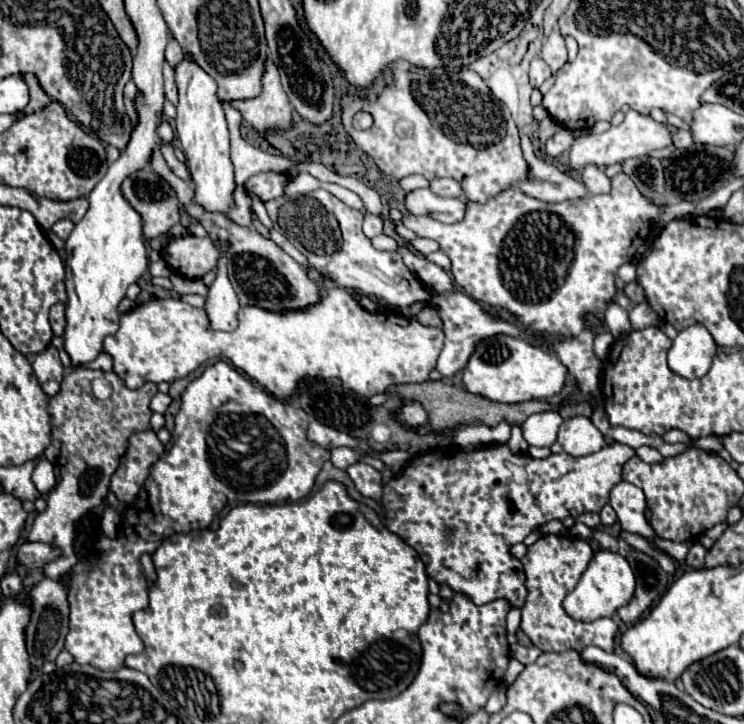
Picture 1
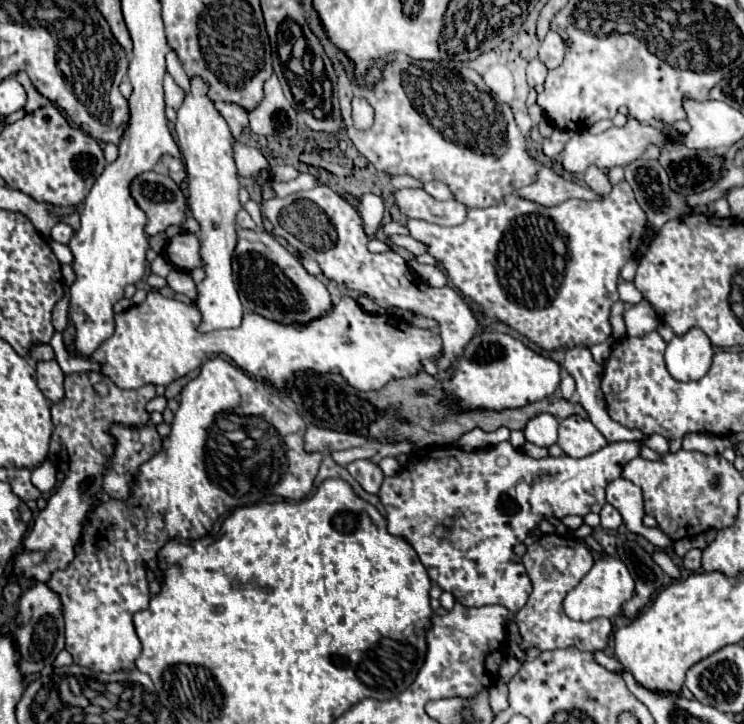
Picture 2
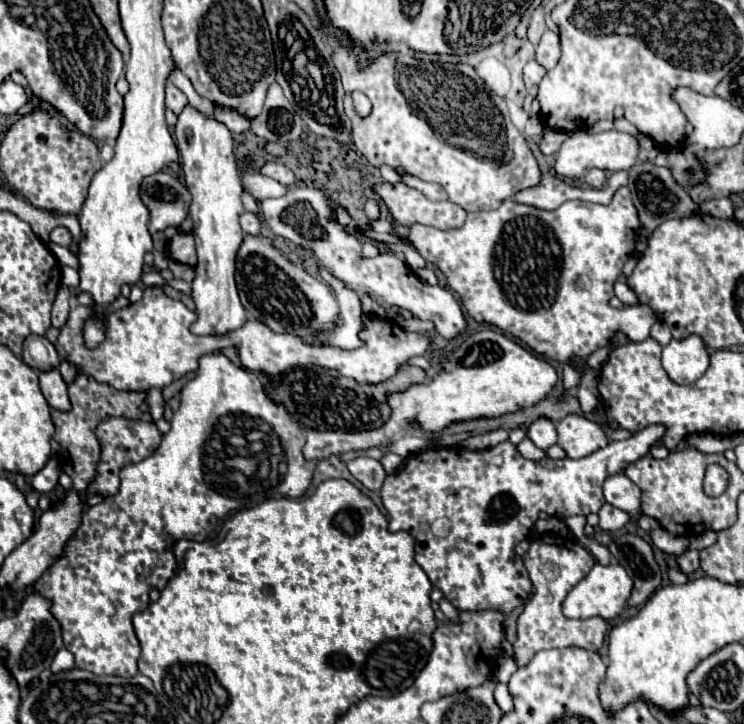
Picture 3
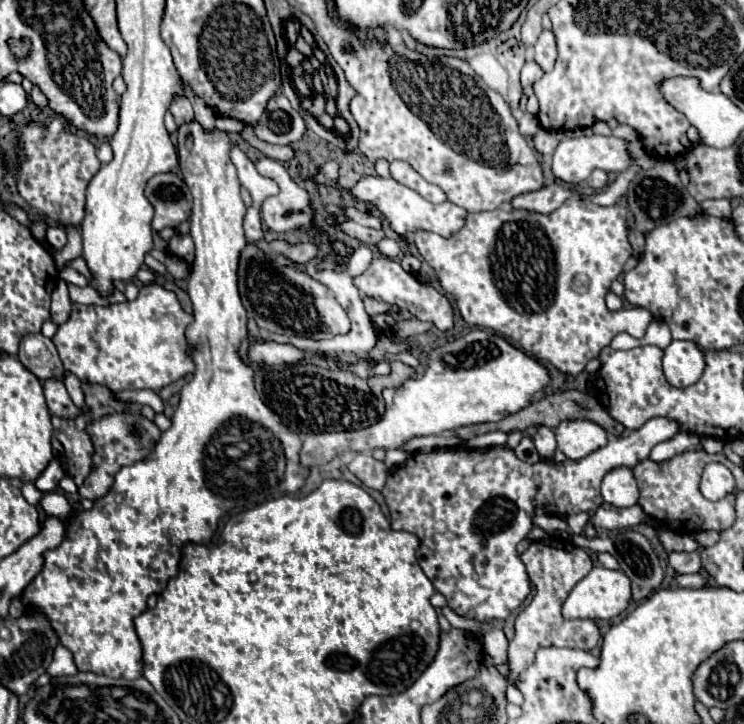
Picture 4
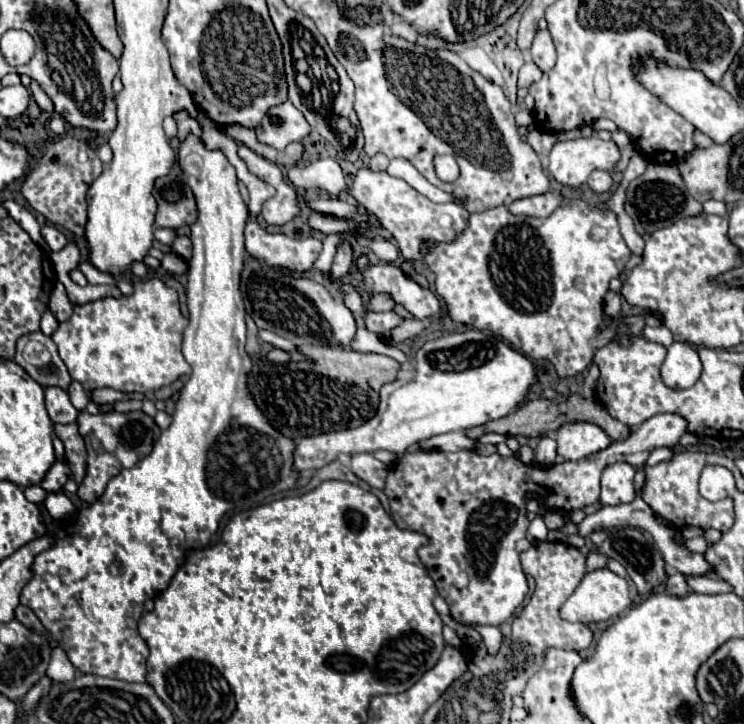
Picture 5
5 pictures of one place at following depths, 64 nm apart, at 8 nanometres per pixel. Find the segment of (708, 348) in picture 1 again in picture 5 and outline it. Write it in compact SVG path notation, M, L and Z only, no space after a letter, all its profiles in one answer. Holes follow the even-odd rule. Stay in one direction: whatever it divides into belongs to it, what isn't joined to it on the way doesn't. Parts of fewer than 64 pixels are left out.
M674 342L668 348L666 360L660 368L662 382L668 388L690 388L702 372L702 362L696 350L684 342Z

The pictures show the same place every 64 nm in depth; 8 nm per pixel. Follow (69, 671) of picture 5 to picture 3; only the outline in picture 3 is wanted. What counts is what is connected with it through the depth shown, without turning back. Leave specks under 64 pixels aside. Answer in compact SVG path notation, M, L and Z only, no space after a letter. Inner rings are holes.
M60 648L60 652L54 656L54 662L50 666L50 670L56 674L60 670L72 670L74 668L74 656L72 652L68 652L66 648Z

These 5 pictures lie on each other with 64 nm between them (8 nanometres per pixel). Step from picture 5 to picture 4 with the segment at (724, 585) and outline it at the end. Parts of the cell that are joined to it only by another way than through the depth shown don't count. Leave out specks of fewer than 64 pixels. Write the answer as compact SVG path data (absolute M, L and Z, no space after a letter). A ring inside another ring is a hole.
M690 574L690 576L674 576L676 578L676 582L682 586L682 588L708 588L708 586L714 586L710 580L706 580L704 576L700 576L700 574Z

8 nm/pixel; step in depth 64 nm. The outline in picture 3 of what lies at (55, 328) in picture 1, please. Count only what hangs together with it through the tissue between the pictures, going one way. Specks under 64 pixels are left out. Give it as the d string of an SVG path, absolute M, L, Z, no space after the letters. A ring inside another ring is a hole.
M60 286L54 306L52 306L52 326L54 328L62 328L68 320L68 312L70 312L70 290L68 286Z

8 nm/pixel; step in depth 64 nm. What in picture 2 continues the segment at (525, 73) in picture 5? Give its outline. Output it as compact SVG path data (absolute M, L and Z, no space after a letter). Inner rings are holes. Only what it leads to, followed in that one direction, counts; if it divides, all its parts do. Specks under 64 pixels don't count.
M532 60L532 62L528 64L528 70L526 70L528 84L530 84L532 88L538 86L538 84L542 84L544 78L546 78L546 72L548 72L548 68L546 68L540 60Z

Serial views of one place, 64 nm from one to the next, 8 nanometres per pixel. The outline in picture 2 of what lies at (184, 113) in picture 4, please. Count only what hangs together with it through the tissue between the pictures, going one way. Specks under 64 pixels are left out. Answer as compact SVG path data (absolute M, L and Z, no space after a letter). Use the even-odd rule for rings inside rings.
M166 74L166 78L164 78L164 92L166 92L166 106L178 110L180 104L184 102L184 90L180 86L176 86L176 82L172 80L170 74Z

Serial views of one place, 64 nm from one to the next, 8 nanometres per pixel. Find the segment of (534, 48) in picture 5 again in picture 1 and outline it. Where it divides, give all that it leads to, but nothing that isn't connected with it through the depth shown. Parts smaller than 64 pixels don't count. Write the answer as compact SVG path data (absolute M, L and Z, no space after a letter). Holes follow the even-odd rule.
M552 30L552 34L544 40L540 56L552 68L552 72L566 64L566 42L558 30Z

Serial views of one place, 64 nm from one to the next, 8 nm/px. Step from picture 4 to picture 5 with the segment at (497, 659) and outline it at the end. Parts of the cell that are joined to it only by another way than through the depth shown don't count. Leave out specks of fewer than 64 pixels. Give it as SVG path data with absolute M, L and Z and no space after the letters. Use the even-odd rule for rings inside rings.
M474 626L474 628L482 634L482 640L486 644L486 650L490 654L496 654L498 648L500 648L500 642L502 642L500 628L496 628L496 626Z

